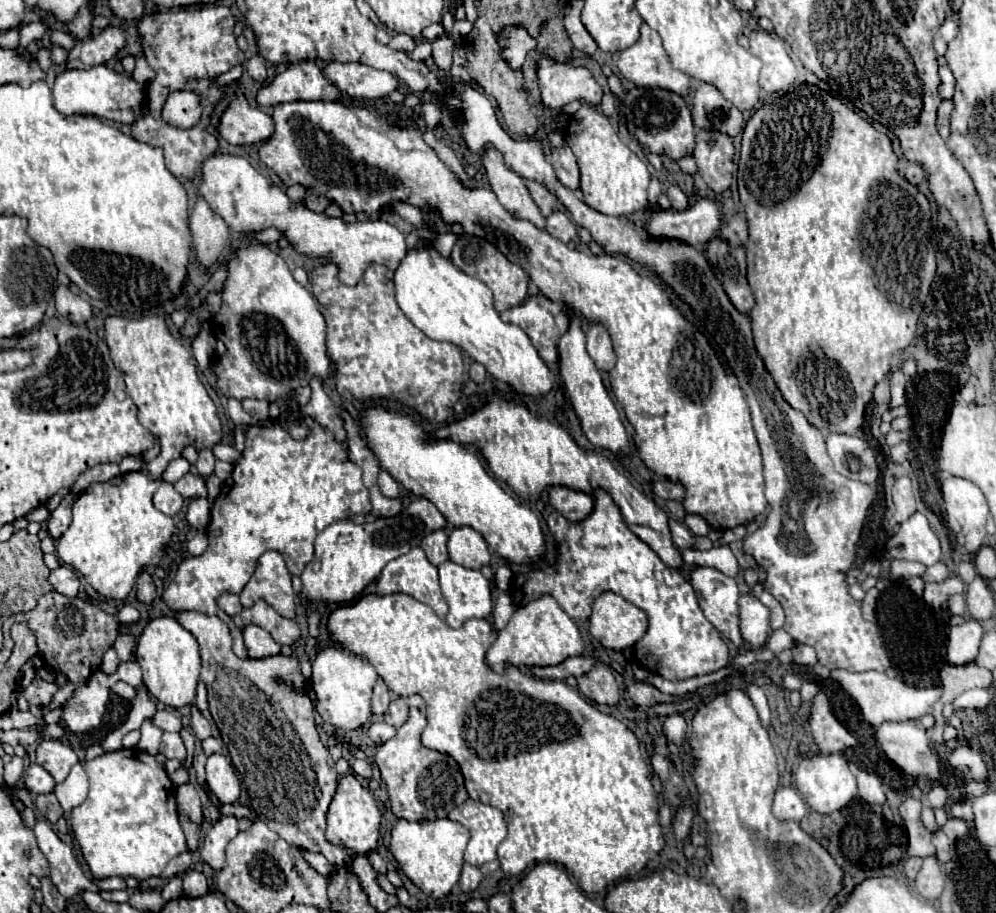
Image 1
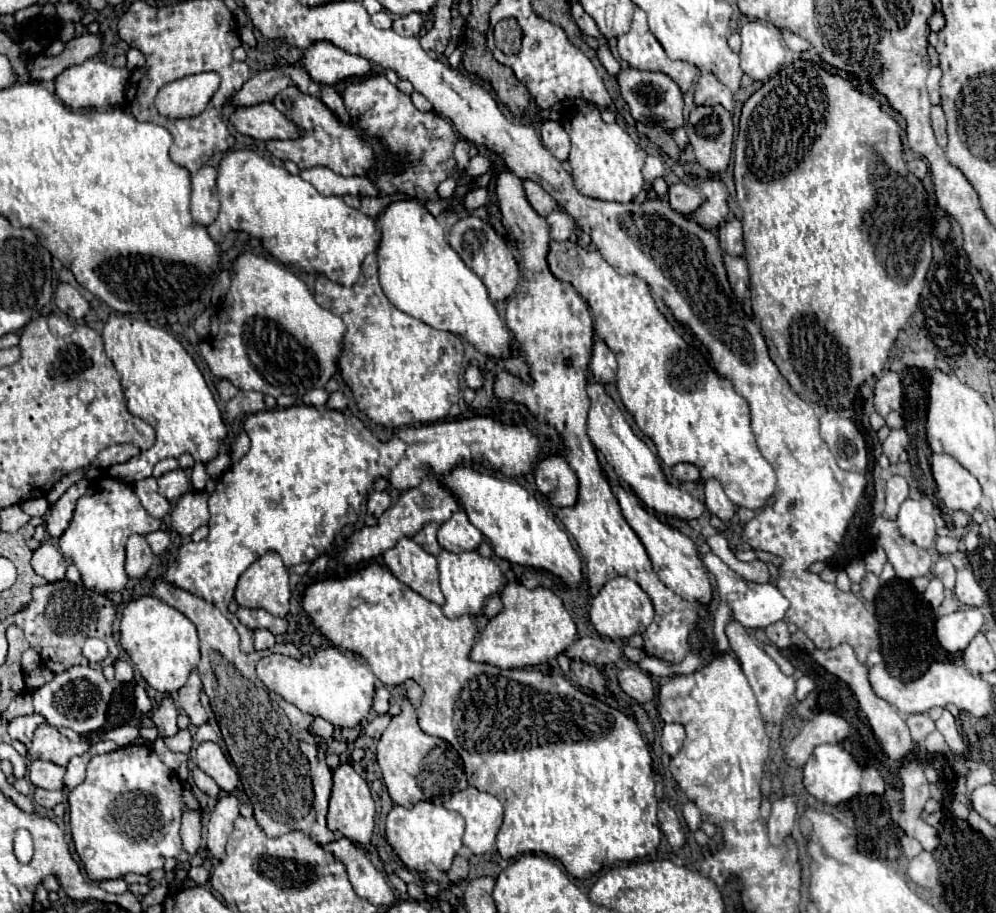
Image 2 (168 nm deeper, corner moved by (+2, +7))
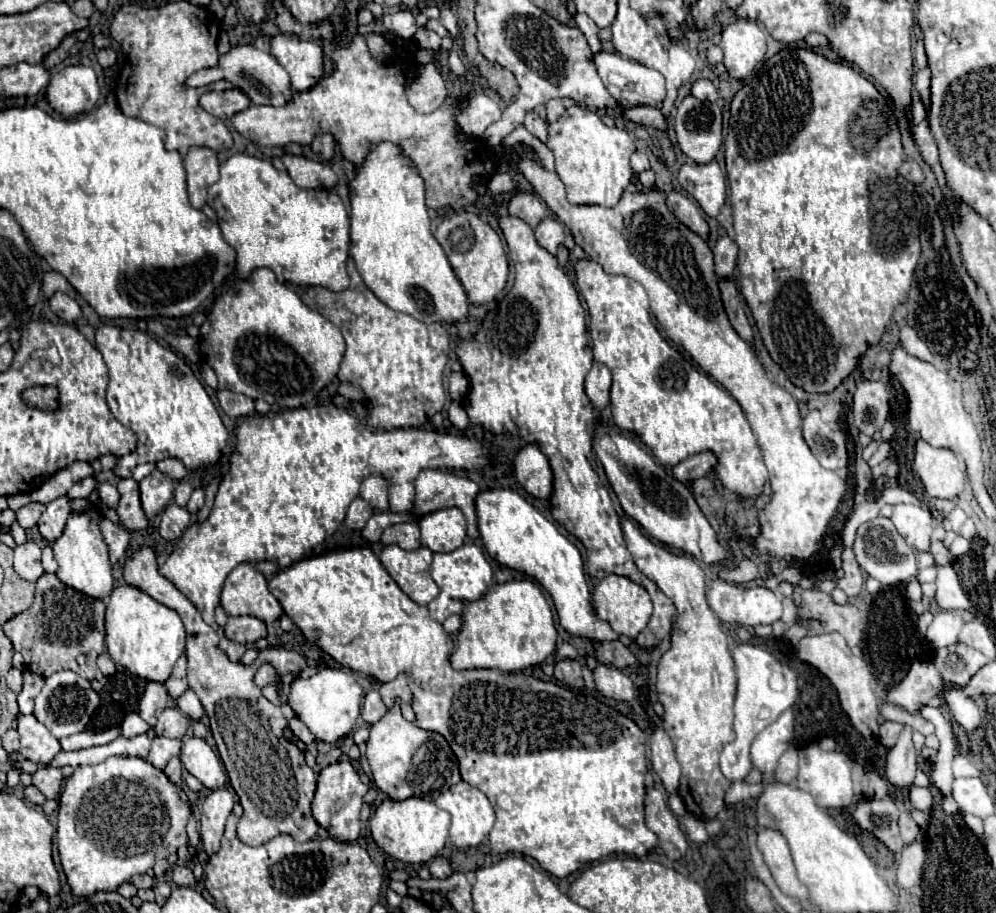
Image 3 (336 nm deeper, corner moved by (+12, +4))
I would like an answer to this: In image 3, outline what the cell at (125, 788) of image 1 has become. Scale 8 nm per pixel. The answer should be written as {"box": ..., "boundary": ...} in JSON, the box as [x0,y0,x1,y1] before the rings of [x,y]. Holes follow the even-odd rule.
{"box":[57,756,189,896],"boundary":[[[111,756],[95,766],[77,766],[73,776],[65,780],[57,824],[57,848],[71,892],[89,896],[99,890],[115,890],[119,884],[129,882],[131,876],[145,874],[161,856],[159,852],[175,852],[187,844],[187,820],[189,808],[179,798],[173,782],[143,758]]]}

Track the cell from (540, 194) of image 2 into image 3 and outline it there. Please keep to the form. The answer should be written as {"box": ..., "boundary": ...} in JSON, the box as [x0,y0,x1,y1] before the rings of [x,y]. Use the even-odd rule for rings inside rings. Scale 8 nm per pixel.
{"box":[509,190,547,228],"boundary":[[[519,190],[509,200],[509,212],[535,228],[547,216],[547,206],[539,200],[537,194]]]}

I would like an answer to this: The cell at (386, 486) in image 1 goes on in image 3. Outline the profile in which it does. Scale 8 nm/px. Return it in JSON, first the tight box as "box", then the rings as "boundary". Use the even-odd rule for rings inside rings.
{"box":[361,476,389,512],"boundary":[[[369,476],[361,484],[361,498],[365,498],[375,510],[387,512],[389,500],[387,500],[387,480],[381,476]]]}

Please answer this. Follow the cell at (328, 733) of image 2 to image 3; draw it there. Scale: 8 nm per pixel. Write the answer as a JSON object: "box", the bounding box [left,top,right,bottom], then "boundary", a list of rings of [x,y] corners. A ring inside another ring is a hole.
{"box":[289,718,317,746],"boundary":[[[291,718],[291,720],[289,720],[289,728],[291,728],[293,734],[295,734],[303,744],[307,744],[307,746],[317,740],[317,738],[311,734],[311,730],[309,730],[299,718]]]}

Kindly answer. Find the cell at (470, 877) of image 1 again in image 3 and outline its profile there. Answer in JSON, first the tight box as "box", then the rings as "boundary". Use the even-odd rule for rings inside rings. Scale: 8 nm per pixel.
{"box":[427,856,453,880],"boundary":[[[437,856],[437,858],[435,858],[435,860],[431,860],[427,866],[429,866],[431,876],[433,876],[433,878],[439,878],[439,880],[449,878],[449,876],[453,874],[449,860],[447,860],[447,858],[443,858],[443,856]]]}

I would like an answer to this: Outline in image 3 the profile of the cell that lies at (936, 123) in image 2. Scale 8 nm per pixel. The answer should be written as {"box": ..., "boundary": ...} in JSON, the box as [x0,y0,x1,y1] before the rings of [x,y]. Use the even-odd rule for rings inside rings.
{"box":[911,120,939,168],"boundary":[[[923,120],[921,124],[913,126],[911,134],[913,134],[913,140],[915,140],[915,144],[917,144],[923,160],[925,160],[931,168],[937,166],[937,164],[939,164],[939,152],[937,152],[937,142],[935,142],[935,138],[933,138],[931,132],[929,132],[929,122]]]}

